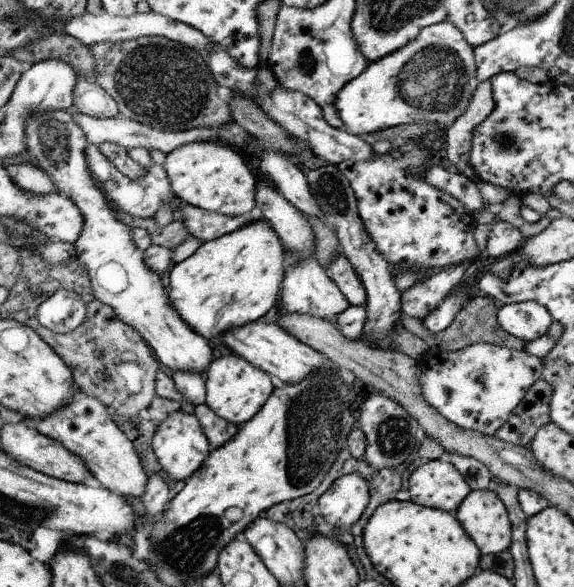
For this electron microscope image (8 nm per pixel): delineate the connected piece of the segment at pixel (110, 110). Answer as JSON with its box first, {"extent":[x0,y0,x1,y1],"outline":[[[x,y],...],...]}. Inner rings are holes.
{"extent":[73,79,119,118],"outline":[[[92,79],[78,81],[74,87],[73,107],[79,113],[96,118],[114,118],[119,113],[116,101]]]}

